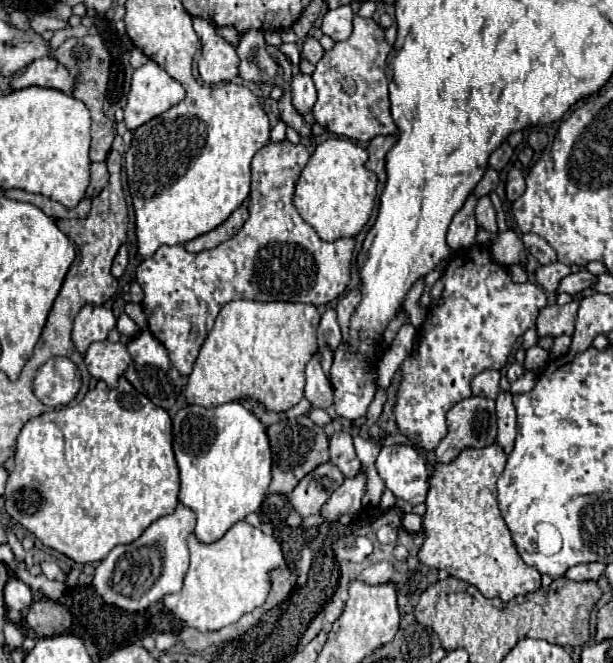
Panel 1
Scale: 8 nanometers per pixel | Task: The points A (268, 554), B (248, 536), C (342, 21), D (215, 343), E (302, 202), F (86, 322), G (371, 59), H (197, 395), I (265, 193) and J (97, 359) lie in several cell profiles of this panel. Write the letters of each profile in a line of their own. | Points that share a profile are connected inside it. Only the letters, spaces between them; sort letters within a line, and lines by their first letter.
A B
C
D H
E
F
G
I
J

